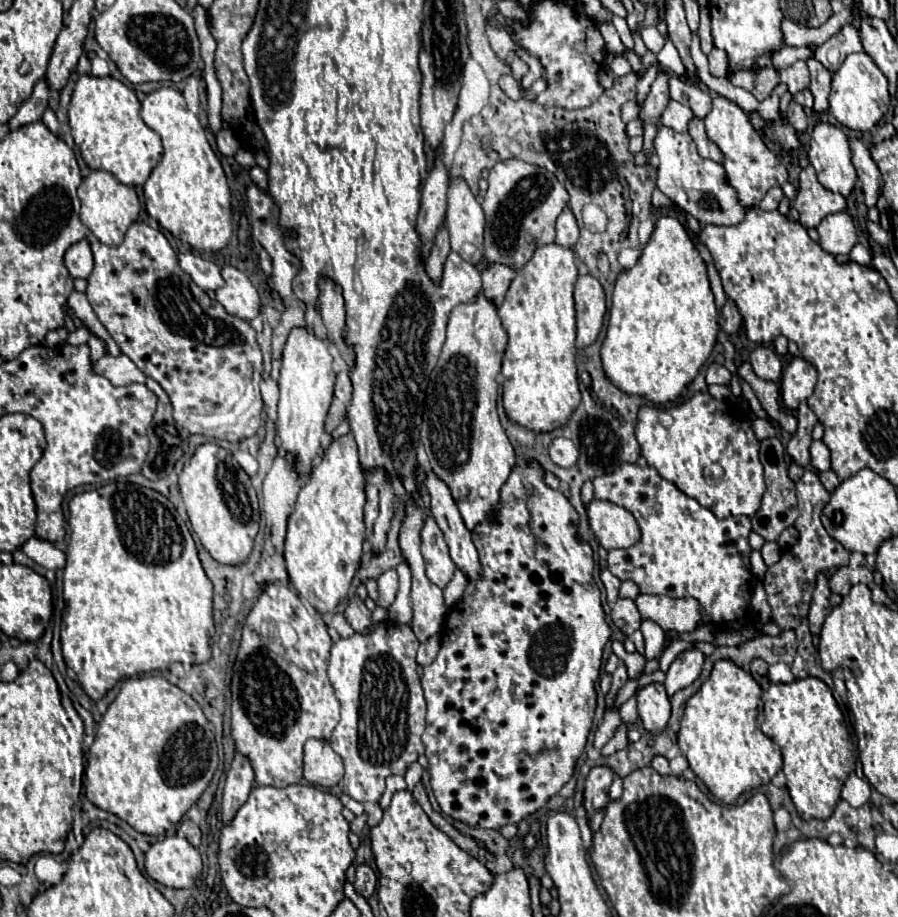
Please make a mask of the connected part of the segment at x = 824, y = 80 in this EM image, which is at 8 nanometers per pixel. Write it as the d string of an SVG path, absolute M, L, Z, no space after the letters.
M808 59L808 69L812 75L812 83L810 83L810 91L814 97L812 109L814 113L824 113L828 111L828 95L830 95L830 81L832 81L830 73L816 59Z

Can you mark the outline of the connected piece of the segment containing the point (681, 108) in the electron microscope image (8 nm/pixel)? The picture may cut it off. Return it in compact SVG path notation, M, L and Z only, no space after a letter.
M670 100L666 109L664 109L664 115L662 115L662 123L665 126L678 131L678 133L684 133L688 129L688 121L694 117L692 109L678 103L678 101Z

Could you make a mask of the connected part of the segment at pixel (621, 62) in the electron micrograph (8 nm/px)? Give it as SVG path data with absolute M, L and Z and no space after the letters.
M620 55L610 61L610 69L612 69L612 73L614 73L616 77L622 77L622 75L626 75L626 73L632 71L630 63L628 63L624 57L620 57Z

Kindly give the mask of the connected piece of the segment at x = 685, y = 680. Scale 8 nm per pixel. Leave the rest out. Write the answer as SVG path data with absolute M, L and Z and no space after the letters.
M688 649L684 653L680 653L674 663L670 665L666 679L664 679L664 689L668 693L668 697L672 697L676 691L688 687L690 683L694 683L702 671L704 665L704 655L698 649Z

